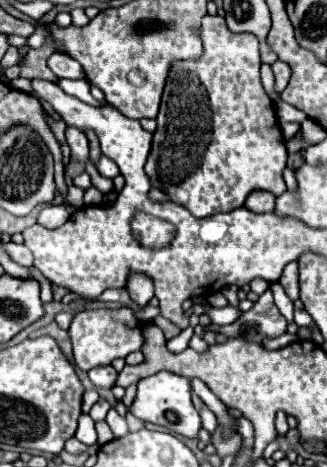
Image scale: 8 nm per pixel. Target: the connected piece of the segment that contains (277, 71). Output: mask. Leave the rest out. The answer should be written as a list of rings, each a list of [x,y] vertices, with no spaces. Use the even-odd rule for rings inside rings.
[[[276,60],[272,64],[272,72],[274,72],[274,80],[276,80],[274,82],[274,90],[282,90],[288,84],[288,78],[290,78],[290,66],[280,62],[280,60]]]

